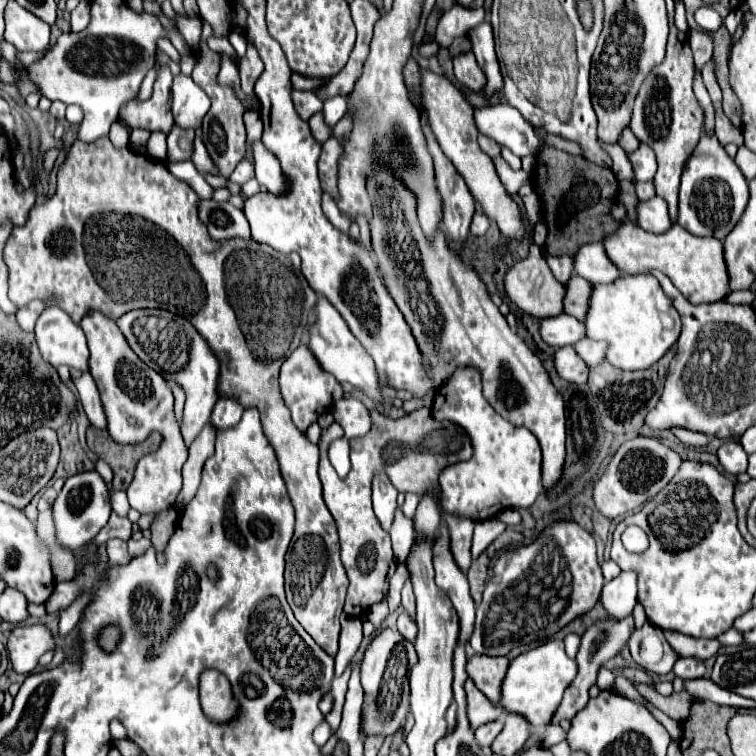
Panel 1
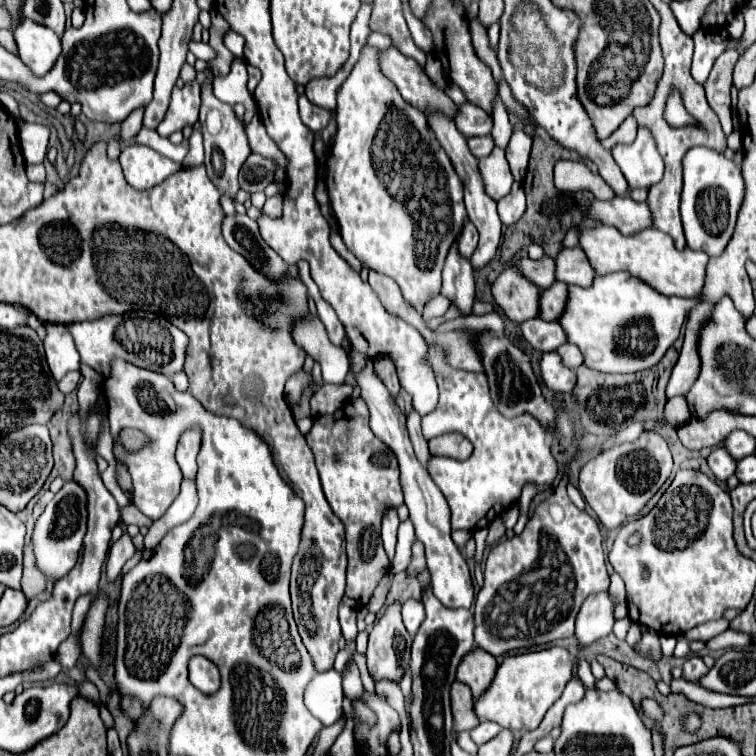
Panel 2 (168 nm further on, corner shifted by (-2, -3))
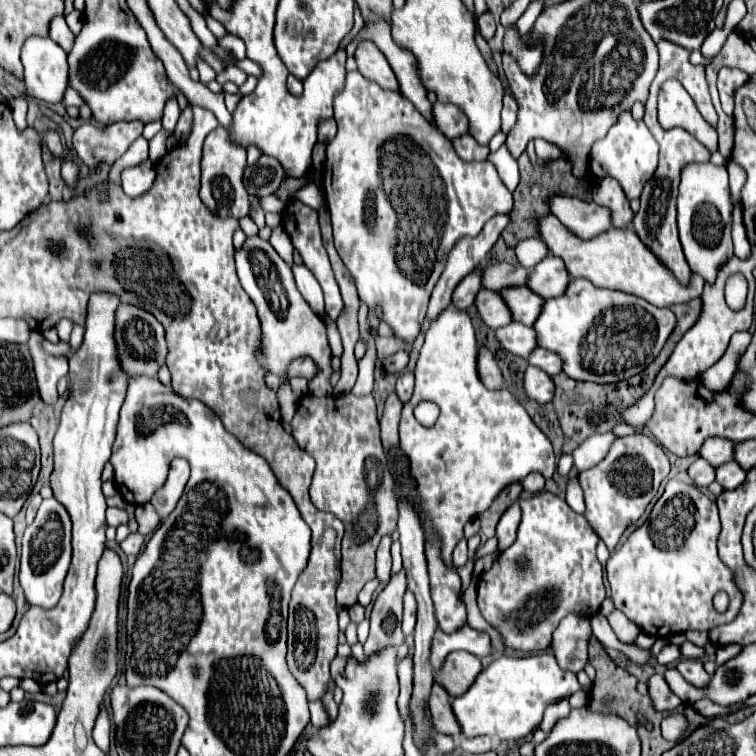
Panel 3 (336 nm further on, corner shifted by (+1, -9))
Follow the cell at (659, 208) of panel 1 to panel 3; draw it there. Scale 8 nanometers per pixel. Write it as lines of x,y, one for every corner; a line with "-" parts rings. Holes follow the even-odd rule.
552,196
550,212
562,222
566,230
582,240
588,240
612,228
612,224
608,222
608,210
596,206
596,202
584,202
576,196

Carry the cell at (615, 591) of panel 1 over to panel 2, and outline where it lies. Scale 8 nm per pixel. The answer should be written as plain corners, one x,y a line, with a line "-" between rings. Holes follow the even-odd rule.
609,592
591,594
579,612
579,620
575,624
575,636
581,646
593,644
597,638
613,632
615,624
615,608
617,600
609,596

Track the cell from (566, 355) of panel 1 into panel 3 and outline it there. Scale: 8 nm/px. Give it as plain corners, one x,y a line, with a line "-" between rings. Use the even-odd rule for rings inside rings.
528,366
524,372
524,392
530,400
546,404
552,400
552,378
546,376
542,370

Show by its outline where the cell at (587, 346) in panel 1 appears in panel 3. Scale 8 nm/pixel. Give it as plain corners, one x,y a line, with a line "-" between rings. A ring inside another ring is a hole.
534,348
526,360
528,360
530,366
536,366
536,368
544,370
550,376
562,372
560,370
560,356
552,354
550,350
544,350
544,348

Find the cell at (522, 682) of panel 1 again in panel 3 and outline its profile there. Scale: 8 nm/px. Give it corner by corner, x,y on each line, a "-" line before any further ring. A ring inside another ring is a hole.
548,652
526,658
500,656
476,676
474,684
462,696
452,700
452,710
466,738
492,736
498,740
516,742
540,726
542,712
548,704
568,698
578,690
580,684
576,674
570,670
560,670
556,658

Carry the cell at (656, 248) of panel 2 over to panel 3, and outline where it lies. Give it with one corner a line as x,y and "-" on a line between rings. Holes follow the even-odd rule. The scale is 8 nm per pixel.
552,214
540,216
536,224
540,238
548,246
550,254
564,260
570,278
586,278
598,288
634,294
652,302
654,306
670,306
674,302
688,302
692,298
702,296
704,280
698,274
694,274
688,286
680,286
680,282
676,282
672,274
668,274
668,270
664,270
664,266
656,262
656,256
640,242
640,238
636,238
632,226
628,230
610,228
590,240
580,240
574,234
568,234
568,230
564,230
564,226
560,226
560,220

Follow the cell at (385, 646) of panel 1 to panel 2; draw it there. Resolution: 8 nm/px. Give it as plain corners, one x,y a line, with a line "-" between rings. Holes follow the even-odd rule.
393,604
385,614
375,622
369,634
367,650
367,668
375,682
391,680
401,682
403,674
409,670
409,632
401,622
401,606
-
405,636
405,640
403,640
-
397,648
397,652
395,652

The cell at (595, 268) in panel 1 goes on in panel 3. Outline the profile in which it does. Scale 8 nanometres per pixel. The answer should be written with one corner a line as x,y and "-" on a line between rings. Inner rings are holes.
548,254
528,274
526,288
530,288
534,294
548,300
548,298
558,298
560,294
564,294
568,282
570,282
570,278
568,278
568,272
564,270
564,262
560,262
560,258
552,256
552,254

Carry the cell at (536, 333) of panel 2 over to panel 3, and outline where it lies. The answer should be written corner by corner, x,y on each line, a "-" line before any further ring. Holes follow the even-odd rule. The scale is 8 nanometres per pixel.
518,322
498,328
496,338
502,344
502,348
514,356
526,358
536,348
536,332
528,326
520,326

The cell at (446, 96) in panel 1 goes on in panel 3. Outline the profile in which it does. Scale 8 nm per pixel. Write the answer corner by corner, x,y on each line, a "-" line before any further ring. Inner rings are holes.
360,40
354,52
356,64
358,64
358,72
368,78
374,80
376,84
380,84
386,90
398,90
396,86
396,76
392,74
392,68
388,66
384,54
380,54
380,50
376,48
374,42
370,40

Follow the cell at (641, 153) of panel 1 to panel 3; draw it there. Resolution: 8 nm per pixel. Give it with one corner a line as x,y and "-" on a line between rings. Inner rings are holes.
624,110
618,116
618,122
608,130
608,134
602,140
594,142
589,153
588,164
592,180
606,174
606,176
618,180
626,198
632,200
632,198
640,196
644,182
648,182
648,178
652,178
652,174
656,170
658,146
656,146
656,140
652,138
648,126
642,120
634,120
630,110

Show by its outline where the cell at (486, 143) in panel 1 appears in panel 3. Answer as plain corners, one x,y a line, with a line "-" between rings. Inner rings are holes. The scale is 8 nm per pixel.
470,134
454,138
452,142
454,142
454,148
456,148
458,156
462,160
468,160
468,162
472,162
472,160
486,160
488,154
490,154
488,146
480,146
476,140
472,140

